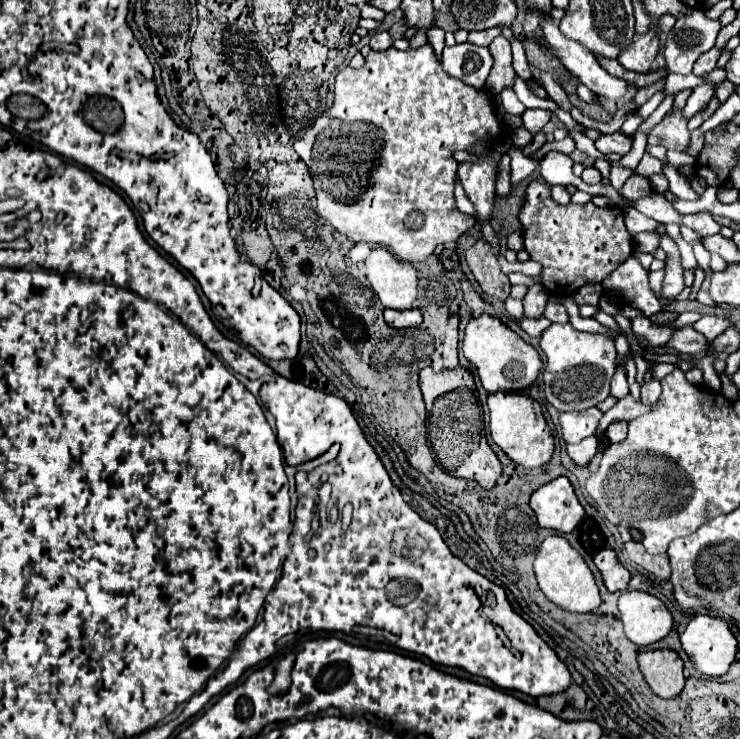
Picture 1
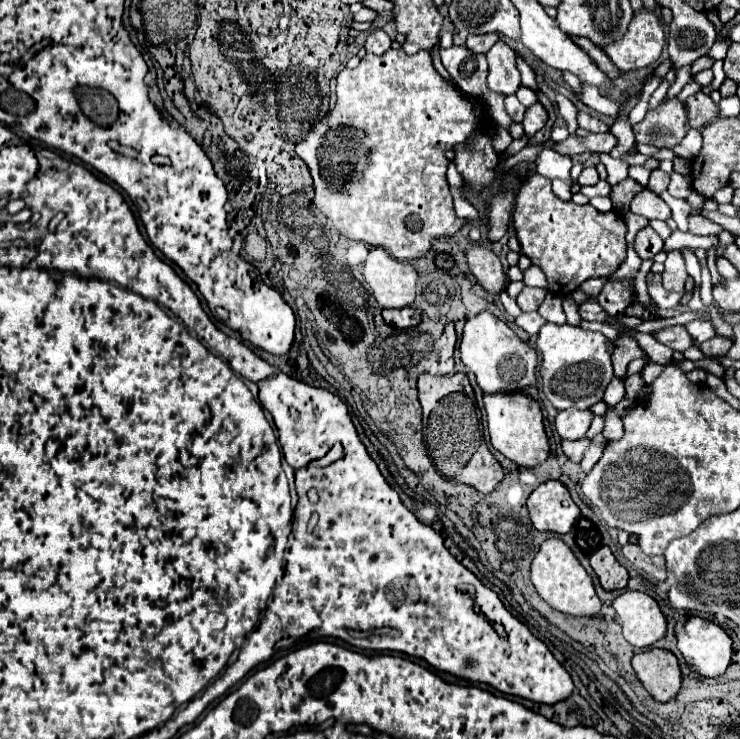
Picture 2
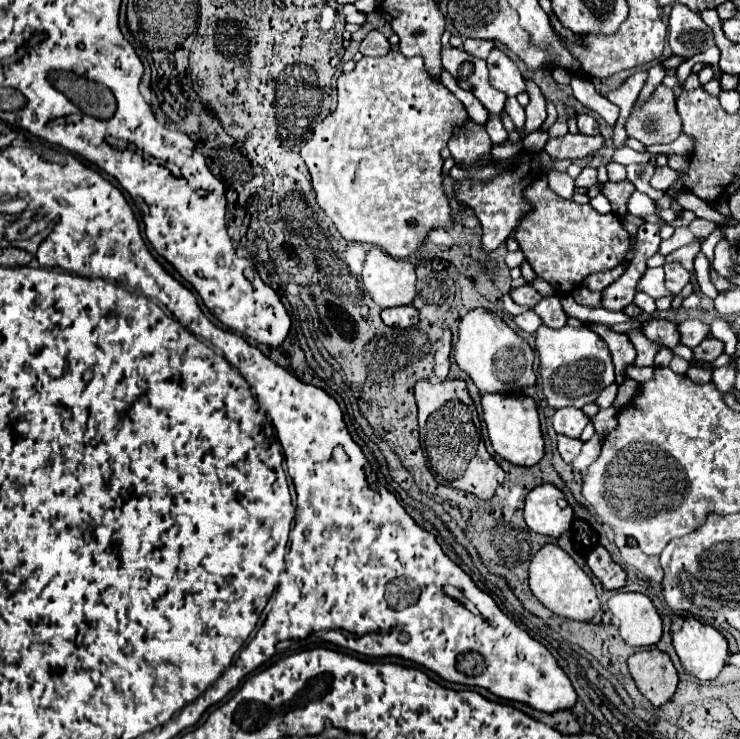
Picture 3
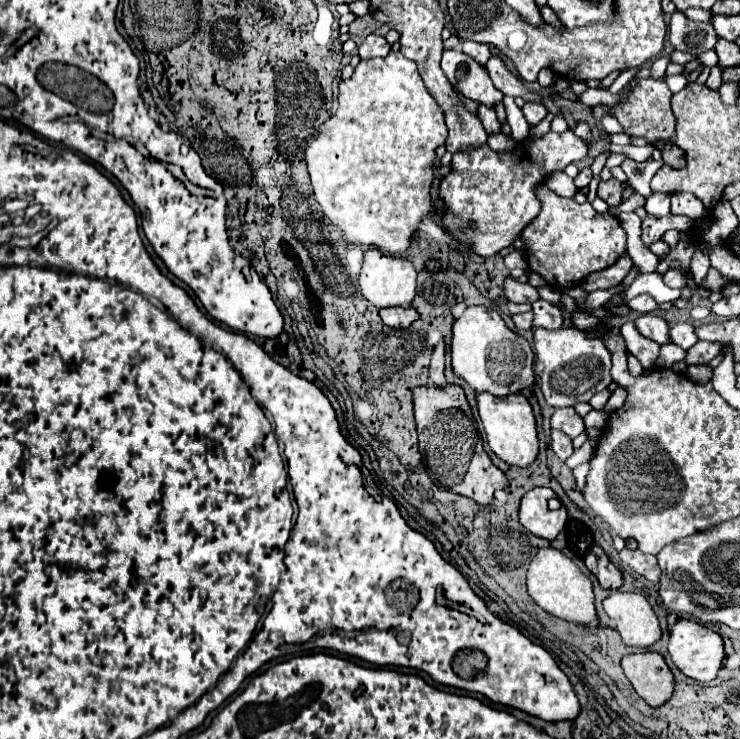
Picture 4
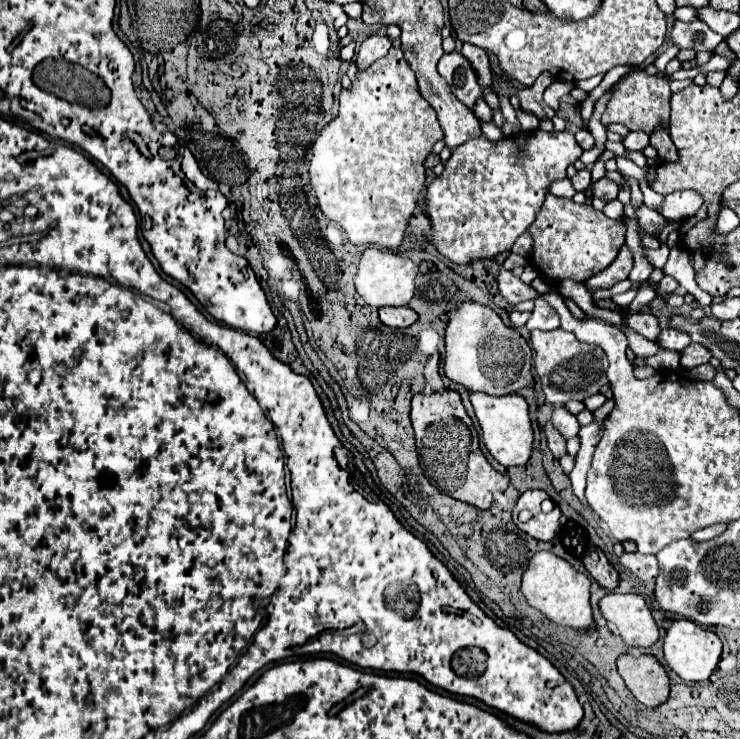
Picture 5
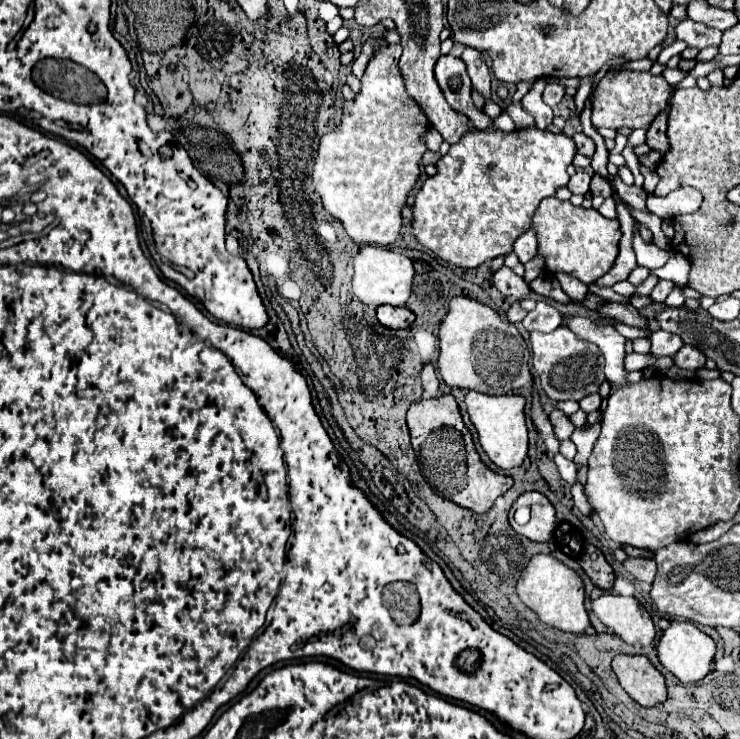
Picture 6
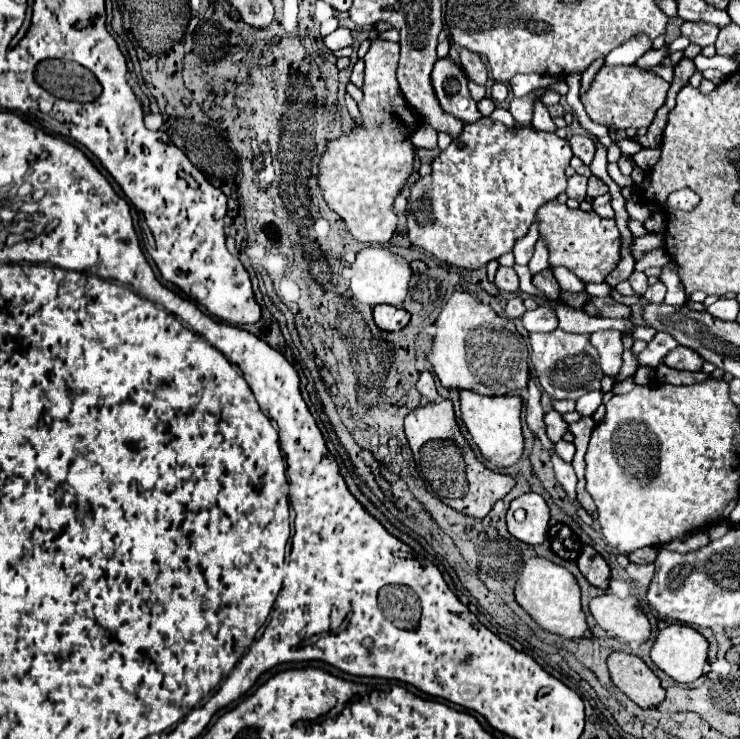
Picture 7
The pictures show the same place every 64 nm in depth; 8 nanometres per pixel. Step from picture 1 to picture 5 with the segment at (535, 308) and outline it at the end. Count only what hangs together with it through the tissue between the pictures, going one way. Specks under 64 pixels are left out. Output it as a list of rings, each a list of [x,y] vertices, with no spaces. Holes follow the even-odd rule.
[[[500,270],[498,276],[496,276],[496,282],[498,282],[498,290],[500,294],[506,298],[508,304],[516,306],[518,302],[522,300],[536,300],[538,298],[538,292],[530,286],[530,284],[524,284],[518,276],[514,276],[510,270]]]

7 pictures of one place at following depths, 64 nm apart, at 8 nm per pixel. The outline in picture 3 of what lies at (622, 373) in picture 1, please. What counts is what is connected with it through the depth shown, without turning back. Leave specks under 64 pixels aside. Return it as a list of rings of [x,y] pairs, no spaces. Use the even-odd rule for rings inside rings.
[[[610,384],[608,388],[604,388],[604,392],[600,392],[600,396],[596,398],[598,408],[610,408],[616,398],[616,392],[618,392],[618,384]]]

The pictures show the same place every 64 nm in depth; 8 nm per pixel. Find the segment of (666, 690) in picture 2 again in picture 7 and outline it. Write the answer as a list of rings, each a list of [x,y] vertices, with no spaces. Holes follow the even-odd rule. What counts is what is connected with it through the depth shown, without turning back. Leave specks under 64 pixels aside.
[[[612,652],[608,656],[608,670],[612,684],[640,708],[654,708],[664,700],[664,688],[658,676],[642,658],[626,652]]]

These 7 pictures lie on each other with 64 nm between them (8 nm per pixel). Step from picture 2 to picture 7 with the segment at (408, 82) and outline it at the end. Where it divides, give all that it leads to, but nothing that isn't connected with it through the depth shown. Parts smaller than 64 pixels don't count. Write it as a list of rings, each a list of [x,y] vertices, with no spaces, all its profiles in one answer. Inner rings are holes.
[[[382,38],[370,42],[370,50],[364,56],[364,100],[358,104],[362,126],[354,126],[350,134],[328,142],[328,150],[320,162],[320,188],[324,190],[328,206],[346,222],[350,234],[364,244],[386,244],[396,232],[398,218],[392,210],[392,202],[414,166],[410,136],[416,130],[418,118],[404,100],[396,80],[398,54],[398,42]],[[400,118],[410,118],[410,122],[404,124]]]

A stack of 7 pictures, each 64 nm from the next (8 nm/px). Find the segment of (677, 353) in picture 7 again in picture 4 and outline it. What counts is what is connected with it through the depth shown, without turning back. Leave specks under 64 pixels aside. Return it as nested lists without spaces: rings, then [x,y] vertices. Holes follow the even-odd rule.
[[[696,342],[690,350],[686,350],[684,362],[688,366],[692,364],[708,364],[712,358],[720,354],[720,344],[710,344],[710,342]]]

